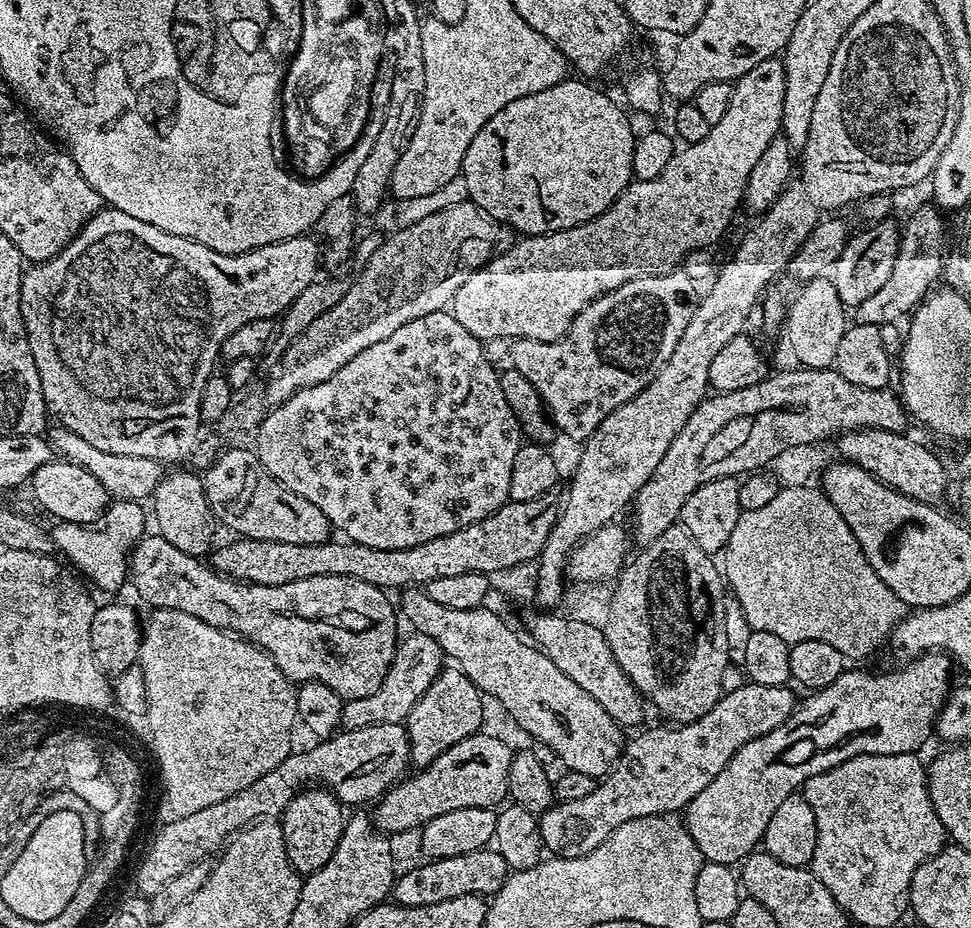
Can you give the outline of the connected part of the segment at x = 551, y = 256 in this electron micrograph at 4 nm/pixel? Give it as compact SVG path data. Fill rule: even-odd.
M773 58L758 62L754 70L742 74L732 84L730 110L712 126L710 134L697 144L684 144L670 158L666 170L658 178L633 179L627 190L598 218L549 236L525 236L517 239L506 254L495 256L488 264L470 274L458 294L454 294L450 311L458 323L481 342L488 340L537 340L554 342L561 340L570 330L574 318L602 294L622 286L639 276L657 276L677 271L685 256L695 248L711 249L724 236L732 224L736 211L741 211L746 182L750 170L766 146L781 135L782 102L786 98L786 70L784 61Z

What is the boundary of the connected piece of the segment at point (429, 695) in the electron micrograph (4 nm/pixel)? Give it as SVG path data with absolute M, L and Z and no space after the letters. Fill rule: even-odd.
M455 666L445 667L443 672L430 682L426 694L418 698L414 710L410 710L406 721L408 730L408 754L413 765L423 766L434 762L438 754L450 750L462 738L472 736L481 731L484 724L485 697L480 689L466 678L466 674Z

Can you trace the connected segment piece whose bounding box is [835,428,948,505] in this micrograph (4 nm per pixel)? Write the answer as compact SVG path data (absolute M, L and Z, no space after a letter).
M856 428L852 432L841 432L835 441L843 459L866 470L886 486L906 494L911 500L935 505L948 488L948 472L944 464L924 444L911 440L904 432L891 432L881 428Z

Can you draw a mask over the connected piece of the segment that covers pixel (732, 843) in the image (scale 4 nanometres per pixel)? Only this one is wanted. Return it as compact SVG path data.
M926 652L923 656L918 656L915 660L901 663L896 667L900 668L894 669L893 672L852 672L852 670L845 670L841 676L834 678L834 682L830 682L830 686L815 689L811 694L805 695L808 697L805 700L803 697L797 703L792 716L786 718L786 722L782 722L782 726L770 730L770 734L766 734L762 738L754 738L754 742L746 742L746 746L742 746L742 750L738 750L738 754L734 754L734 758L730 758L730 762L726 762L726 770L722 770L722 774L718 774L718 778L714 778L714 782L710 782L710 786L706 786L706 790L702 790L702 794L698 794L698 798L694 798L688 803L688 807L682 816L690 838L694 838L701 857L707 863L736 866L743 862L749 852L753 851L763 841L766 826L770 826L770 818L774 818L774 810L778 810L778 806L782 806L782 802L786 802L786 798L790 798L797 790L803 789L804 784L810 778L814 778L826 770L834 770L834 766L838 766L855 756L916 754L921 751L919 748L928 739L933 739L936 720L940 717L940 712L944 708L944 702L948 699L950 691L948 671L954 668L952 657L942 652Z

